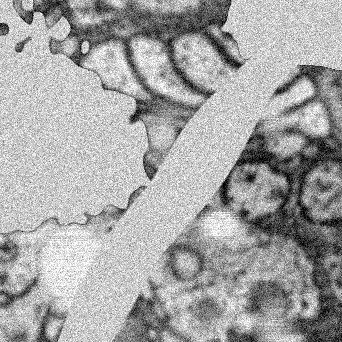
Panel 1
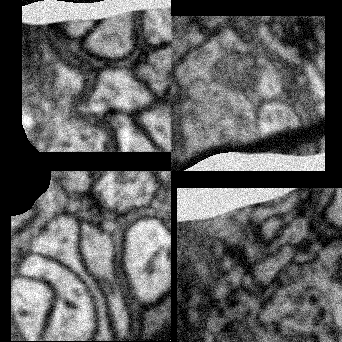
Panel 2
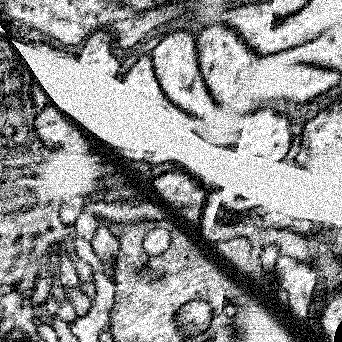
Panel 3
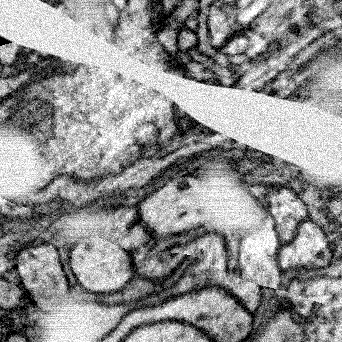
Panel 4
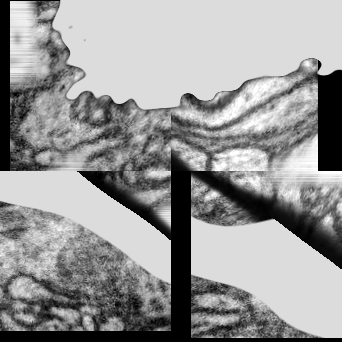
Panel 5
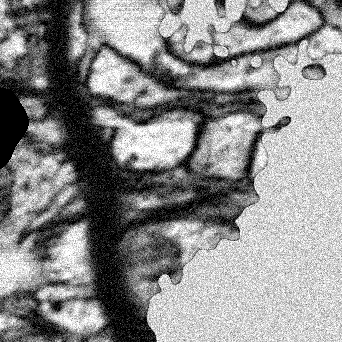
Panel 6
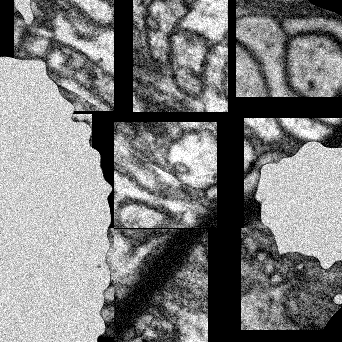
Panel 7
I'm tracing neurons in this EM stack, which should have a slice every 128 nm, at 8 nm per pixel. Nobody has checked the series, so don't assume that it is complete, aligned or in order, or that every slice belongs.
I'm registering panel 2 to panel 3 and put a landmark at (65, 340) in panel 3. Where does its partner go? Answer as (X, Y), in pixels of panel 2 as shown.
(330, 219)

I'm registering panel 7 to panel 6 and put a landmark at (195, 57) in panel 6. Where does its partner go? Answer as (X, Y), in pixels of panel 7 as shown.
(293, 91)

